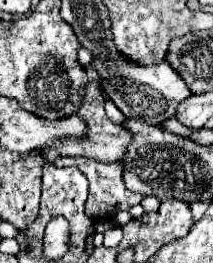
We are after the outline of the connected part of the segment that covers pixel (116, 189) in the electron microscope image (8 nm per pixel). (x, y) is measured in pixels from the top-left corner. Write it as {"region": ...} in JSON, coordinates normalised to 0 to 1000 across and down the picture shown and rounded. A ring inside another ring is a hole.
{"region":[[[277,593],[249,616],[286,639],[357,631],[418,684],[418,760],[399,814],[437,837],[531,829],[559,798],[615,798],[662,768],[653,738],[615,738],[577,707],[577,654],[549,616],[455,616],[399,593]]]}

